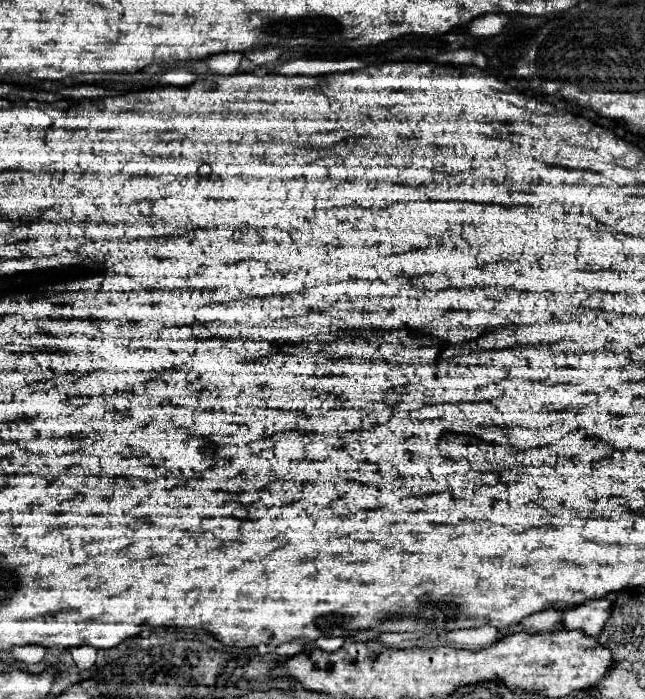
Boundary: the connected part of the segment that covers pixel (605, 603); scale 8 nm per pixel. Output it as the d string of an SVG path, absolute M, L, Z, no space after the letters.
M592 599L574 609L564 611L564 627L580 629L586 635L598 637L612 613L612 603L608 599Z

